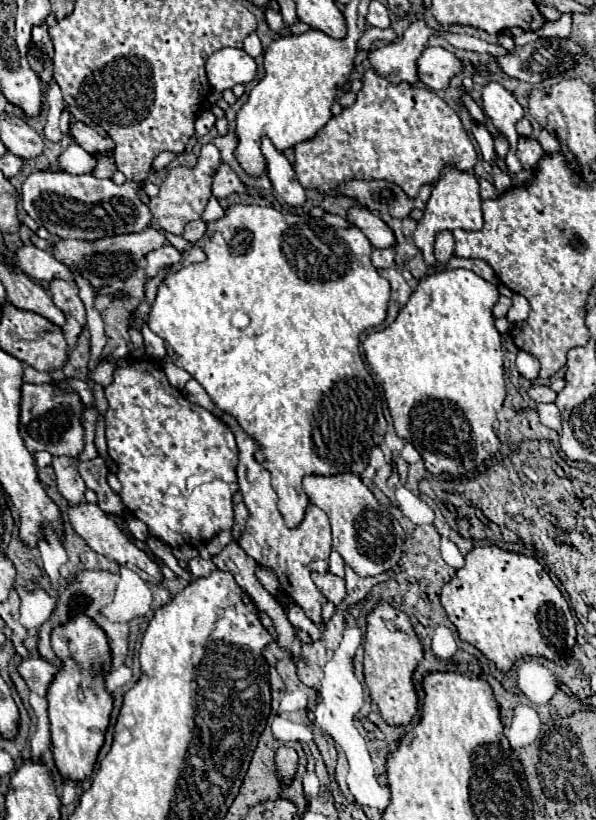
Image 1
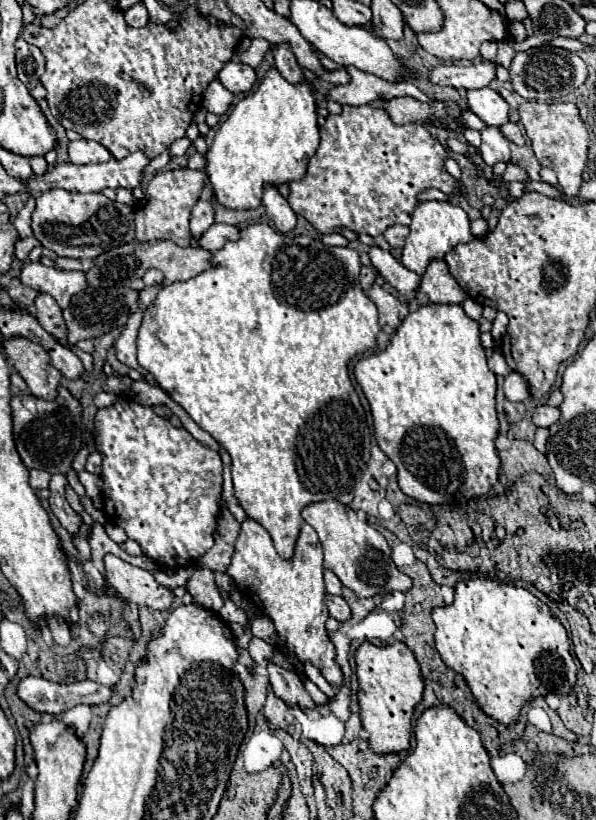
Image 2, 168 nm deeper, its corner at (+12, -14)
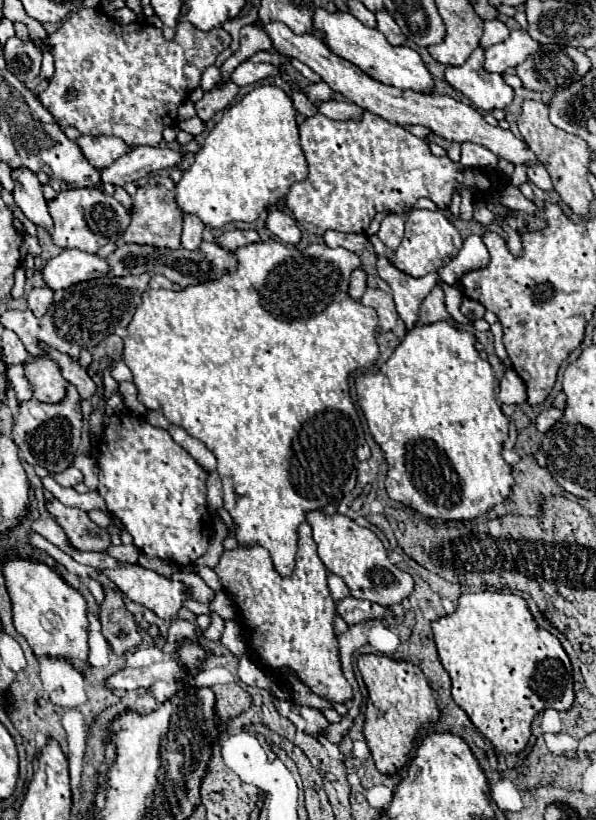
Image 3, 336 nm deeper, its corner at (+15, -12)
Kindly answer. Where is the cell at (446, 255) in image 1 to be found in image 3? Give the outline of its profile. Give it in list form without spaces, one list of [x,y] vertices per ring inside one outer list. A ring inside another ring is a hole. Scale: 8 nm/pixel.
[[[439,286],[431,290],[431,294],[421,304],[419,312],[419,324],[435,324],[441,320],[451,320],[451,314],[445,308],[445,294]]]

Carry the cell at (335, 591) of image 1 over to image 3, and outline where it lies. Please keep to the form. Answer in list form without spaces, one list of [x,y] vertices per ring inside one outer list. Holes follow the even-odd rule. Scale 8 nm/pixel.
[[[345,598],[341,602],[337,602],[337,612],[343,616],[343,620],[351,626],[351,624],[363,624],[367,620],[383,620],[387,616],[387,608],[367,602],[367,600],[359,600],[359,598]]]

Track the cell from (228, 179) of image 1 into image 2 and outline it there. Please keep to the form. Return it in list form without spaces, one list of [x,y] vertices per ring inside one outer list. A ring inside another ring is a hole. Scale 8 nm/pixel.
[[[198,200],[198,204],[192,208],[190,218],[190,232],[194,238],[200,238],[202,232],[206,232],[214,224],[214,204],[210,200]]]

